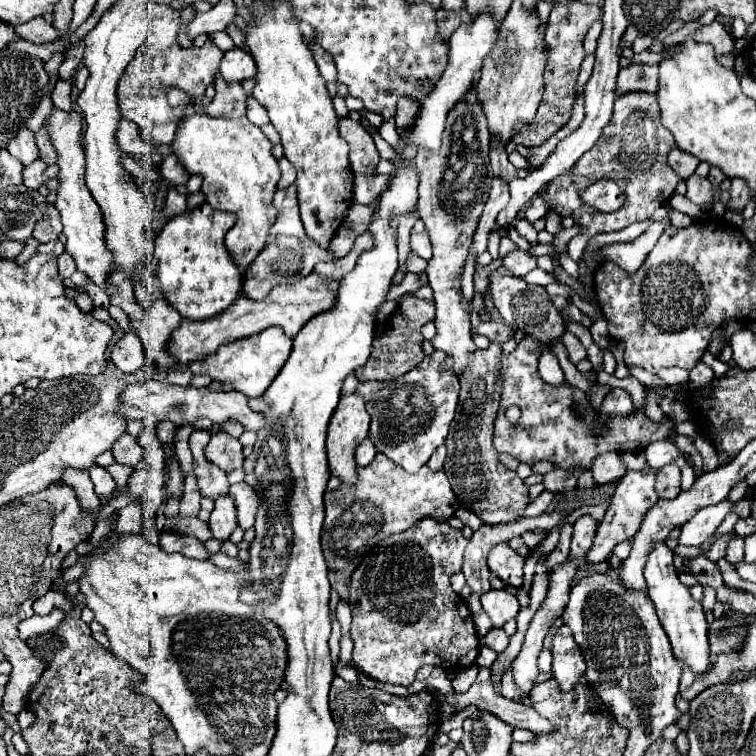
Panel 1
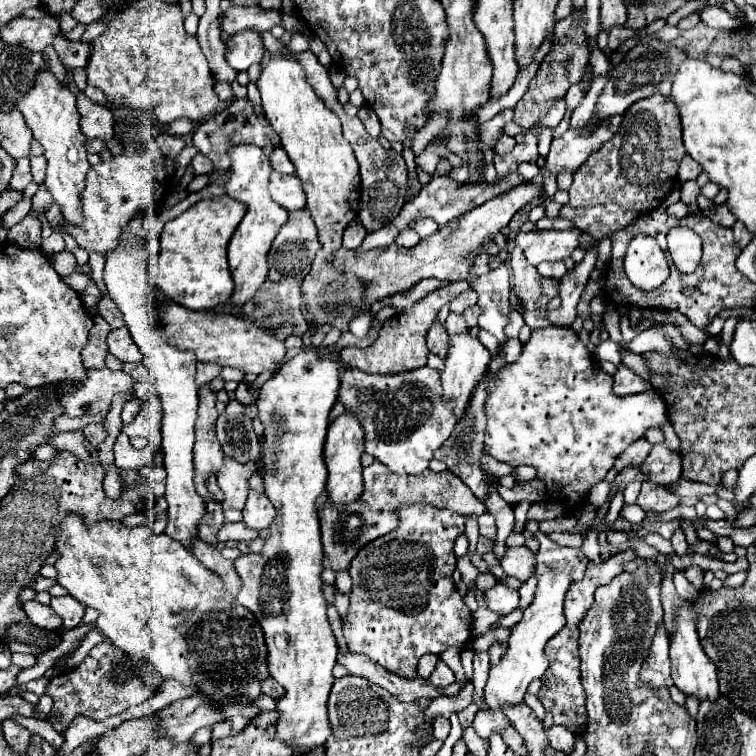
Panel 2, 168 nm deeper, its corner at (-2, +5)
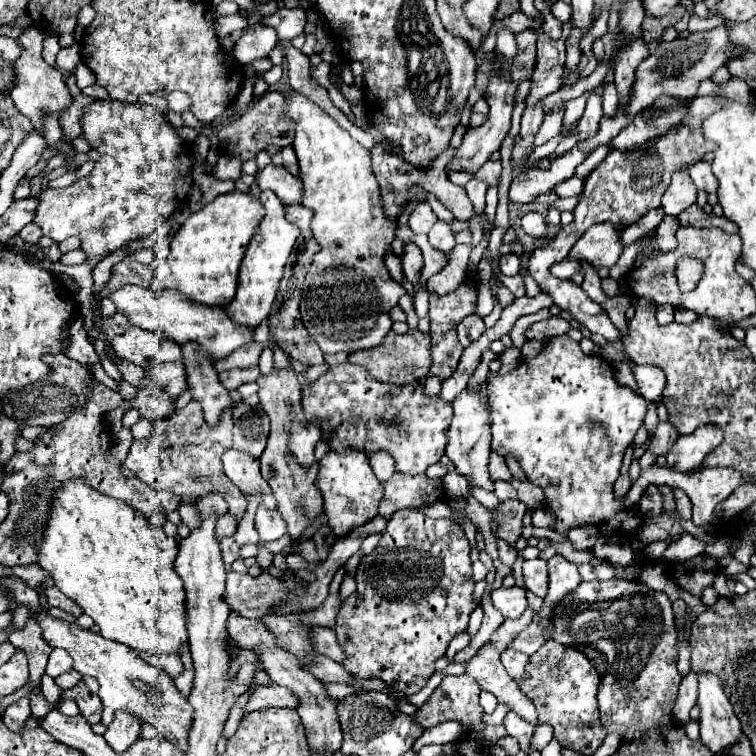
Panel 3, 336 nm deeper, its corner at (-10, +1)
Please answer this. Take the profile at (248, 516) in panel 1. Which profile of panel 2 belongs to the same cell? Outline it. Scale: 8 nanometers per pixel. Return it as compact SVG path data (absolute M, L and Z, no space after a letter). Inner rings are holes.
M250 490L246 506L242 510L244 524L254 530L266 530L274 518L276 518L276 510L272 502L266 498L266 494L258 494L256 490Z

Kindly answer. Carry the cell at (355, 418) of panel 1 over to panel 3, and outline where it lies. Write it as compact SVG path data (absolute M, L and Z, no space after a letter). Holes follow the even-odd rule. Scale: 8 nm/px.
M334 450L326 452L320 460L318 488L324 498L324 510L328 524L332 526L336 536L346 536L352 528L362 526L378 514L378 502L382 498L382 484L374 476L368 454L360 450L350 450L346 454L338 454Z

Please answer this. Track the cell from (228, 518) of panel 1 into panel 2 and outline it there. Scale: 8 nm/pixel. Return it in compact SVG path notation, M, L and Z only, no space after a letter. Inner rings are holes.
M232 458L224 460L224 470L220 470L218 476L218 486L224 492L224 516L226 522L240 522L242 520L242 508L248 496L248 478L256 474L258 468L254 462L232 462Z

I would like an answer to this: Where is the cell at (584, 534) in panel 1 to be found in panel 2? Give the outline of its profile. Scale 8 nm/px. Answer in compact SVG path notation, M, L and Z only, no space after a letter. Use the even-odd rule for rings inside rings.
M540 531L534 536L540 542L540 550L536 556L536 560L538 560L538 564L536 564L536 578L538 578L536 596L534 596L532 606L524 610L524 618L512 628L506 656L500 660L498 666L490 668L488 684L484 690L484 696L486 696L486 702L490 704L490 710L486 710L486 712L480 710L476 720L474 720L474 730L482 738L490 738L492 732L502 732L510 724L510 720L504 716L500 704L502 702L512 702L512 704L522 702L528 684L536 678L542 678L544 672L548 670L544 646L566 624L566 618L564 618L566 592L570 590L570 586L574 582L580 582L584 578L584 570L588 564L588 560L580 549L556 544Z

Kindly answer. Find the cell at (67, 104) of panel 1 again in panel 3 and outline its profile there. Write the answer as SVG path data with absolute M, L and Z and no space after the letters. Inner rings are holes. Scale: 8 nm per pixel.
M46 36L44 40L44 60L50 64L50 66L56 66L56 56L60 52L60 44L58 44L58 36Z

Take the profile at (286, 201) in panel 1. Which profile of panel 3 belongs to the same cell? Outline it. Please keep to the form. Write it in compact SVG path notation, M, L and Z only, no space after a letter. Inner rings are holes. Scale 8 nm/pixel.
M268 164L260 174L256 174L256 184L260 190L272 190L286 206L298 204L302 200L304 186L300 178L292 176L284 166Z

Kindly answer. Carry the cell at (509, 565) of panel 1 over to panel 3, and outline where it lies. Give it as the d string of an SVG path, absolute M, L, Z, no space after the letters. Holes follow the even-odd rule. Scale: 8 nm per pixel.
M534 558L534 560L524 560L524 582L526 588L530 592L534 592L536 596L546 594L548 590L548 570L546 570L546 562L542 558Z

